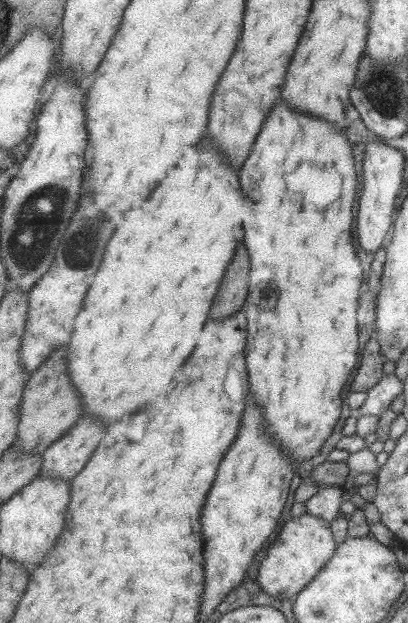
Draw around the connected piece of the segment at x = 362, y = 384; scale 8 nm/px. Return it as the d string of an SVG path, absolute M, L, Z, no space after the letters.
M369 339L366 349L362 353L362 361L358 368L358 373L352 380L352 390L357 392L368 392L376 386L383 377L381 365L385 358L380 353L380 345L376 339Z

